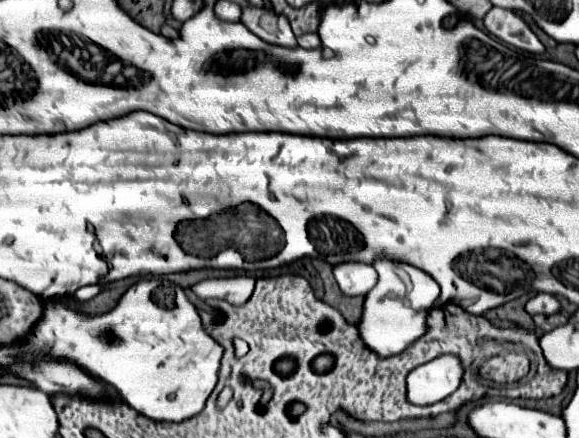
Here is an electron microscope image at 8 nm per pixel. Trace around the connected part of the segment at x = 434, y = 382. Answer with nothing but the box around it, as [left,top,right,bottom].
[407,355,462,405]

